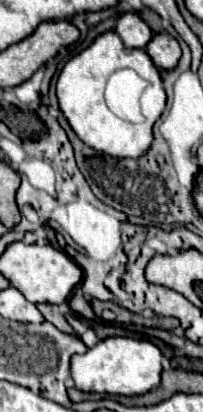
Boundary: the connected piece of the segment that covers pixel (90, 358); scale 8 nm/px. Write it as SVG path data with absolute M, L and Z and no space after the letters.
M111 336L99 340L85 354L75 354L71 358L71 376L75 380L75 388L83 392L101 392L113 396L145 394L157 388L161 380L161 350L147 340Z

